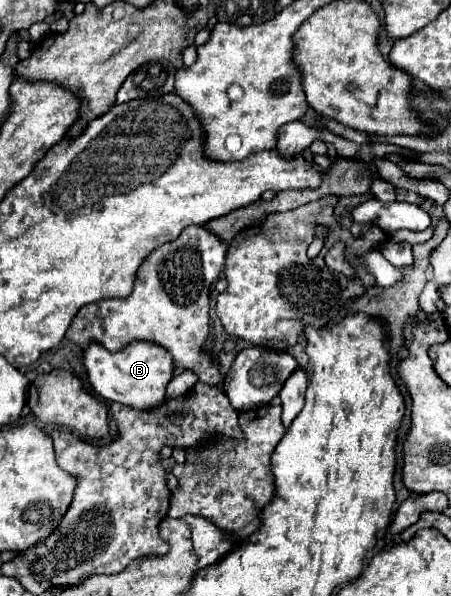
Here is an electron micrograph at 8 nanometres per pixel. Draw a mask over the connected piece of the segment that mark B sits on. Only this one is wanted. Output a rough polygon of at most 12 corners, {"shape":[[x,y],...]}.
{"shape":[[134,340],[84,350],[100,398],[136,410],[164,402],[168,350]]}

